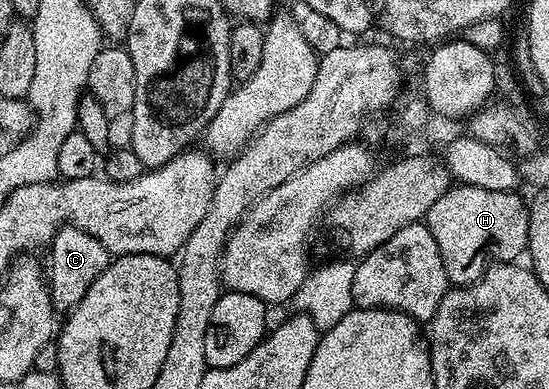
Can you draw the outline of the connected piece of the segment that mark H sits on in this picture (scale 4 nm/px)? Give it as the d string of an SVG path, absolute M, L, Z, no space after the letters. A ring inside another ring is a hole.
M452 185L448 187L447 192L441 197L437 197L437 201L433 201L433 205L429 208L425 216L425 222L429 233L433 233L433 241L437 241L437 249L441 249L441 261L445 265L445 273L448 280L452 284L462 285L464 283L472 283L477 281L483 275L483 272L487 270L489 264L494 261L496 263L510 263L520 258L519 254L524 254L527 251L527 234L529 233L529 221L527 220L527 212L529 210L528 204L523 203L523 199L519 196L519 193L515 191L507 192L493 192L490 189L468 187L462 185Z

